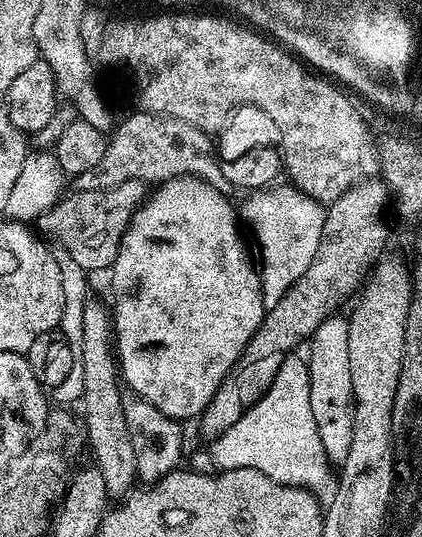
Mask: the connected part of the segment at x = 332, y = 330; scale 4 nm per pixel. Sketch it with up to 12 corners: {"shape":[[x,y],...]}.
{"shape":[[347,319],[309,340],[309,405],[321,445],[341,465],[353,437]]}

